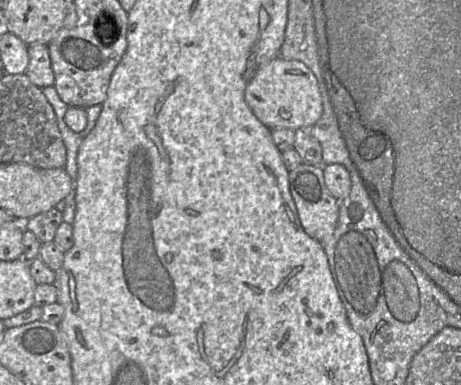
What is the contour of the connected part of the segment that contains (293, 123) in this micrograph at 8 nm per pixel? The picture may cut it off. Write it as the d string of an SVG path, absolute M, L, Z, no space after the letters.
M281 56L258 69L247 84L244 97L255 117L270 130L312 128L323 111L321 94L312 71L299 60L285 60Z

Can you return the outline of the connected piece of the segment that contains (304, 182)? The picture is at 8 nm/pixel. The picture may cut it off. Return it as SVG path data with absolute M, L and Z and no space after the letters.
M302 163L289 171L288 177L290 193L303 230L313 239L323 242L325 238L331 237L335 229L339 215L339 201L328 192L322 167Z

